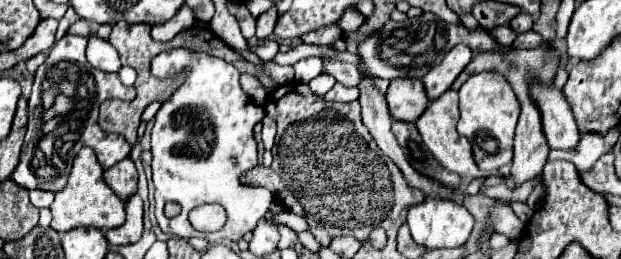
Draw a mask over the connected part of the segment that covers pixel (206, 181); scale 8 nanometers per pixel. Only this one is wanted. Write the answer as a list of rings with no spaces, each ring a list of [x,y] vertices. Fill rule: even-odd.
[[[174,48],[158,54],[152,60],[152,74],[158,78],[174,76],[188,70],[186,82],[162,104],[152,128],[152,174],[154,174],[154,198],[156,220],[164,234],[176,238],[206,238],[216,240],[240,240],[246,232],[256,228],[260,216],[268,214],[274,200],[268,188],[244,186],[240,176],[258,164],[254,126],[264,118],[264,110],[250,102],[240,88],[240,74],[232,64],[212,58],[208,54],[188,52],[186,48]],[[166,202],[178,202],[182,212],[176,218],[164,216]],[[216,202],[224,206],[228,222],[220,232],[198,232],[188,222],[188,212],[200,204]]]

